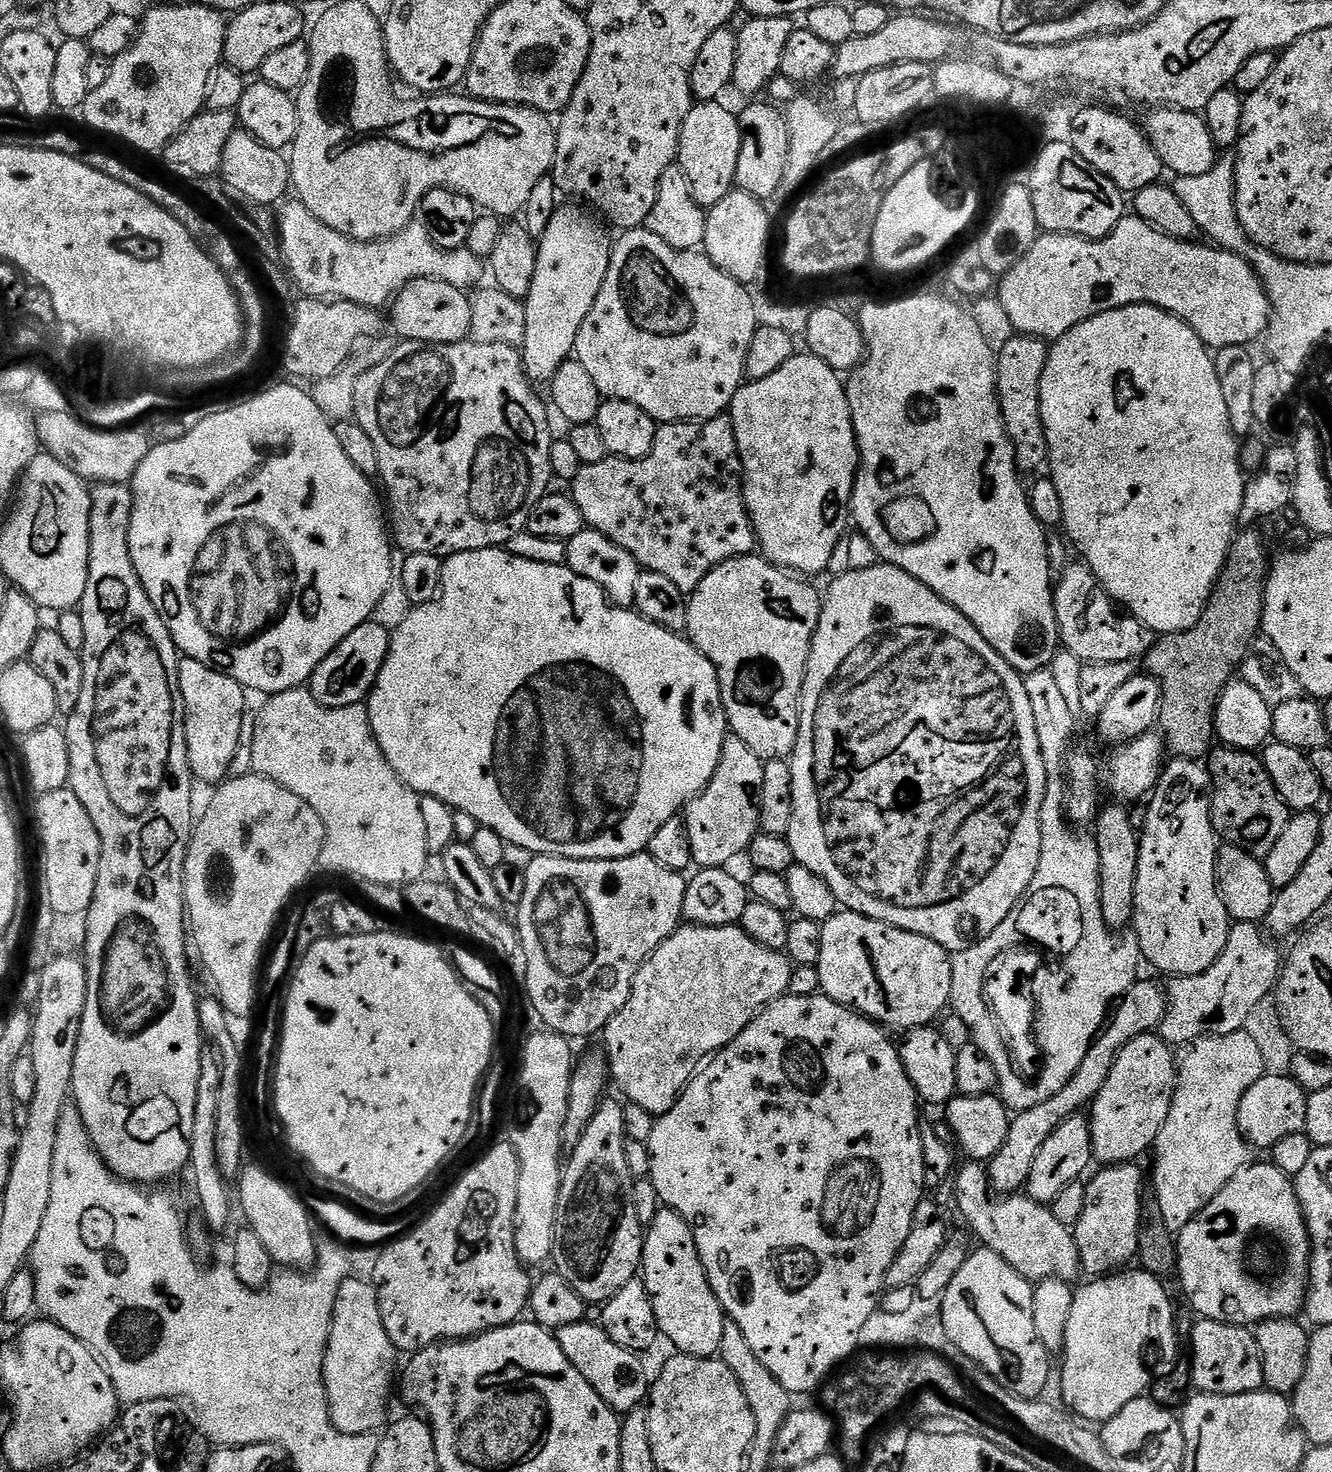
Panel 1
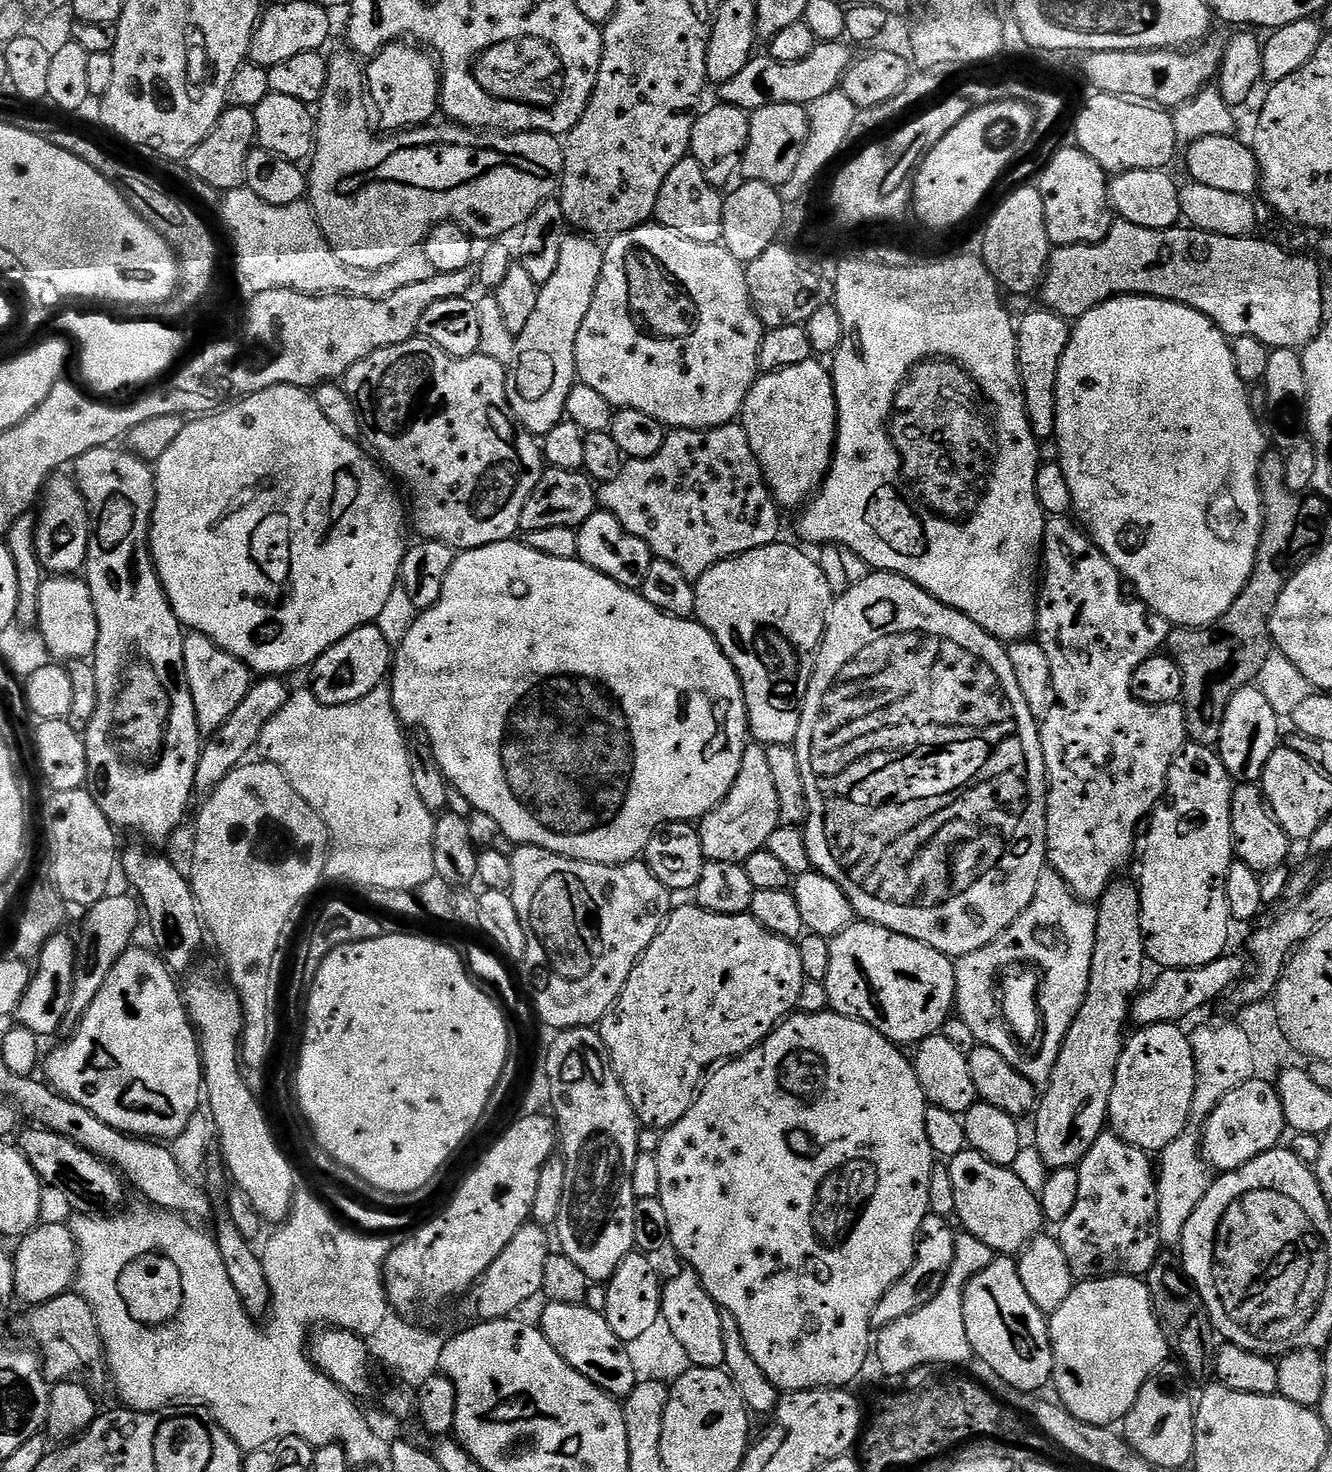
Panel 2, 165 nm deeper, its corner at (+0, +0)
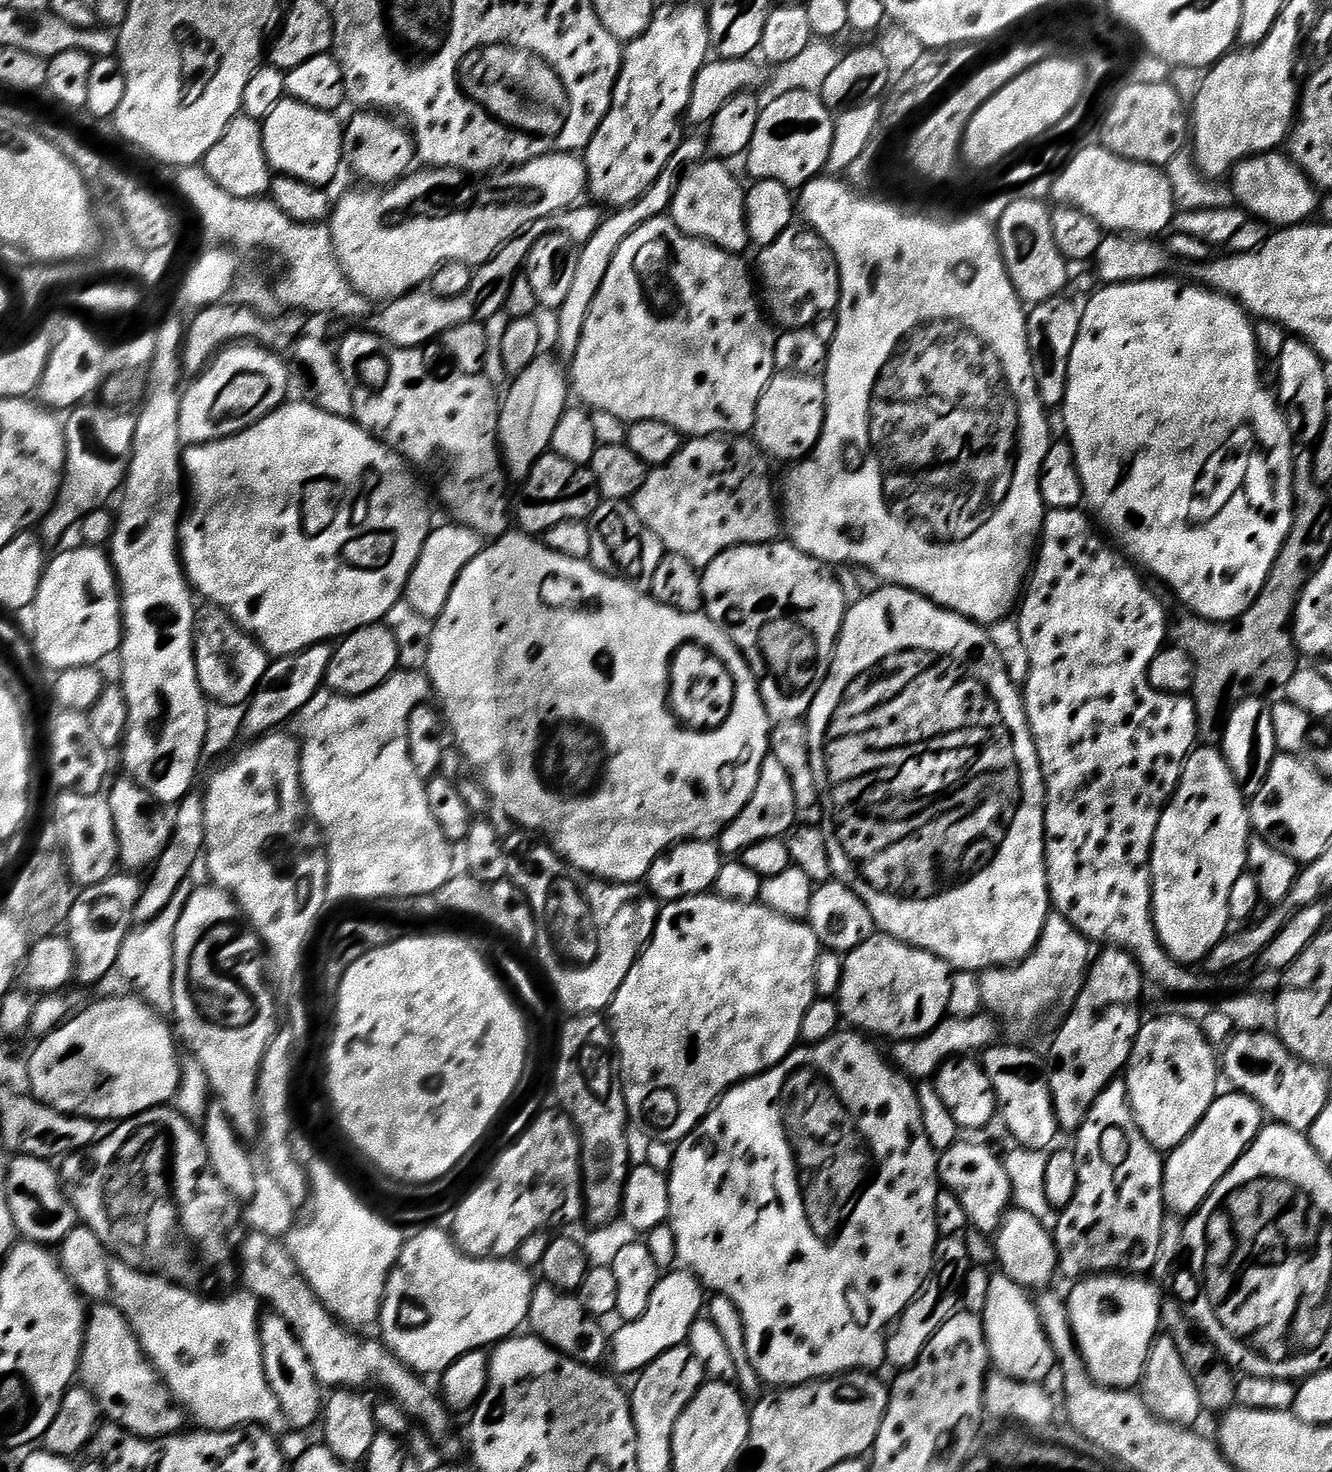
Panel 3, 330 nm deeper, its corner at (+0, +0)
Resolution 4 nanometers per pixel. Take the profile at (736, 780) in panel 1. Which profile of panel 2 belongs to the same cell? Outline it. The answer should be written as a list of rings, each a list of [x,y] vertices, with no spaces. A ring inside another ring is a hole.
[[[755,742],[749,743],[742,758],[742,770],[738,770],[738,778],[734,778],[730,794],[726,794],[723,802],[699,821],[704,859],[708,862],[743,864],[750,854],[761,851],[767,845],[770,834],[774,834],[780,825],[778,786],[774,786],[774,773],[770,771],[766,747]]]

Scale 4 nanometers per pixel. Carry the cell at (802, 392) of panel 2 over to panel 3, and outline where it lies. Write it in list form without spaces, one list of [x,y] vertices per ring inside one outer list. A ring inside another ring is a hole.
[[[777,374],[772,377],[758,402],[754,439],[760,445],[760,451],[773,461],[803,460],[816,448],[824,429],[826,414],[827,396],[823,379],[816,376]]]

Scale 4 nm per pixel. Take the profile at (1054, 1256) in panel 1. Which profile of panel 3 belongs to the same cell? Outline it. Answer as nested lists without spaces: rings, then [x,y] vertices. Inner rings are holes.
[[[952,1144],[938,1156],[940,1183],[953,1192],[966,1210],[969,1225],[980,1232],[995,1234],[1004,1215],[1013,1203],[1010,1177],[1004,1169],[1004,1160],[980,1144]]]

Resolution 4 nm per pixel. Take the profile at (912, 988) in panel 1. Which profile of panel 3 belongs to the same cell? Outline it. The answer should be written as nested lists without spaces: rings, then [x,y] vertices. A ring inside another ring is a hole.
[[[873,934],[844,956],[842,986],[838,993],[841,1017],[861,1033],[889,1036],[892,1042],[924,1036],[949,1015],[952,976],[953,969],[942,958],[903,944],[893,936]]]

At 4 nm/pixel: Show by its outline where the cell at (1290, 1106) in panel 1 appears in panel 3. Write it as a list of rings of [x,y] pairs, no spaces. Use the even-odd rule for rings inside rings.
[[[1228,1090],[1228,1093],[1217,1095],[1216,1101],[1206,1110],[1202,1122],[1172,1152],[1167,1153],[1164,1161],[1164,1207],[1173,1217],[1187,1218],[1193,1216],[1206,1202],[1206,1198],[1226,1178],[1226,1174],[1246,1154],[1246,1150],[1255,1142],[1256,1136],[1266,1123],[1260,1103],[1250,1098],[1245,1092]]]

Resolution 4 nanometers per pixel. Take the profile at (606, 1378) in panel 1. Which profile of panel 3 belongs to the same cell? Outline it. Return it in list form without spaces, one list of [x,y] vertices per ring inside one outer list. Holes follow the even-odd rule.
[[[540,1282],[533,1287],[528,1324],[531,1331],[545,1340],[551,1348],[582,1364],[596,1366],[603,1356],[605,1359],[609,1355],[610,1340],[606,1332],[604,1336],[603,1330],[600,1329],[601,1321],[585,1310],[575,1295],[562,1292],[550,1284]]]

